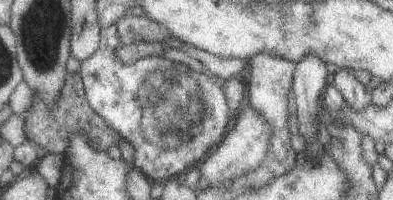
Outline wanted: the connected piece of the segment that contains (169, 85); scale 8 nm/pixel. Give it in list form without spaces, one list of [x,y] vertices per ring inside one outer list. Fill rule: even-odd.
[[[115,25],[104,27],[99,49],[81,63],[79,73],[87,103],[134,147],[131,166],[153,183],[194,169],[217,147],[233,122],[222,89],[223,79],[212,79],[210,73],[198,73],[163,56],[123,63],[116,59],[118,45],[121,43]]]

